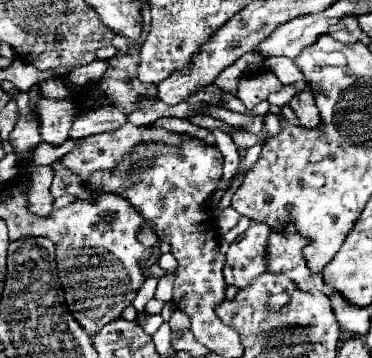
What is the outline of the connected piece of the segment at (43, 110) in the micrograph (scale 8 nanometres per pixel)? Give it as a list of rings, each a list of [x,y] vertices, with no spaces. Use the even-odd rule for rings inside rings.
[[[37,86],[29,90],[31,100],[39,108],[39,132],[43,142],[51,146],[61,146],[69,136],[71,124],[77,116],[75,110],[75,100],[65,98],[65,100],[45,100],[39,96]]]

